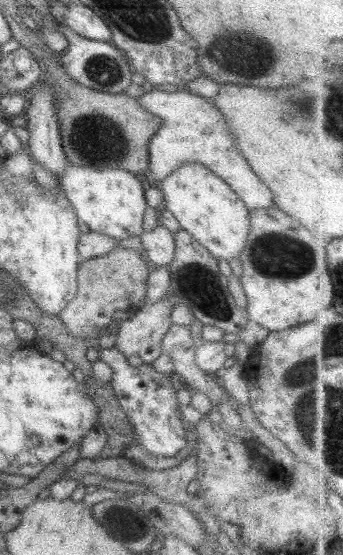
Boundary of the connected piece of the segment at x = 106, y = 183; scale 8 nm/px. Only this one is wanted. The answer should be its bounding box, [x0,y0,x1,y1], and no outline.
[60,164,148,241]

